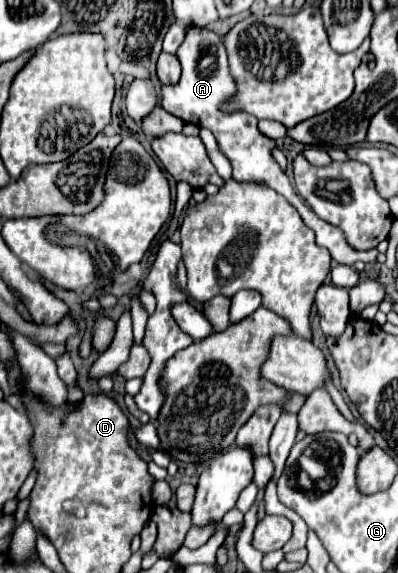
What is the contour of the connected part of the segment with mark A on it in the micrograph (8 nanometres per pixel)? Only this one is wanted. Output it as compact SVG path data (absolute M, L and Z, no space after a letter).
M187 28L185 32L185 40L181 42L181 48L177 50L177 58L183 66L183 74L179 84L175 86L163 86L161 90L161 98L163 98L163 108L169 110L171 114L179 116L181 120L195 124L195 126L203 126L209 128L215 138L217 138L217 146L219 150L229 158L231 166L233 166L233 178L239 182L257 182L263 184L267 188L273 188L275 192L279 192L281 196L285 196L289 200L289 204L293 204L297 208L297 212L301 214L303 222L315 232L315 242L323 248L327 248L331 252L331 258L339 264L355 264L357 260L363 260L365 264L375 262L377 258L377 250L353 250L347 242L345 236L339 228L331 226L329 222L321 220L307 204L305 200L301 200L301 196L297 196L297 192L293 190L289 178L285 176L285 172L281 170L281 166L275 162L271 150L275 146L273 140L267 140L259 128L257 128L257 118L249 116L247 112L231 112L225 114L221 110L223 104L231 102L237 86L235 80L229 72L229 62L227 62L227 52L225 52L225 44L223 38L219 34L215 34L213 30L207 28Z

